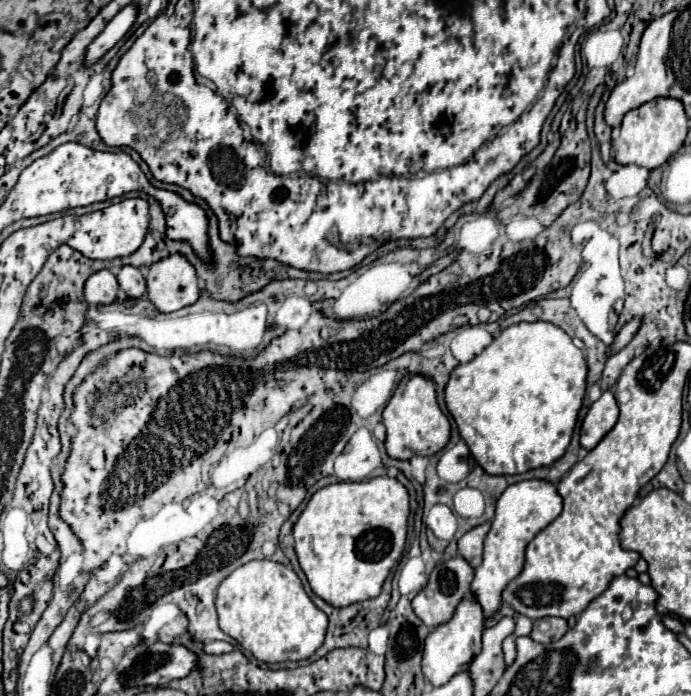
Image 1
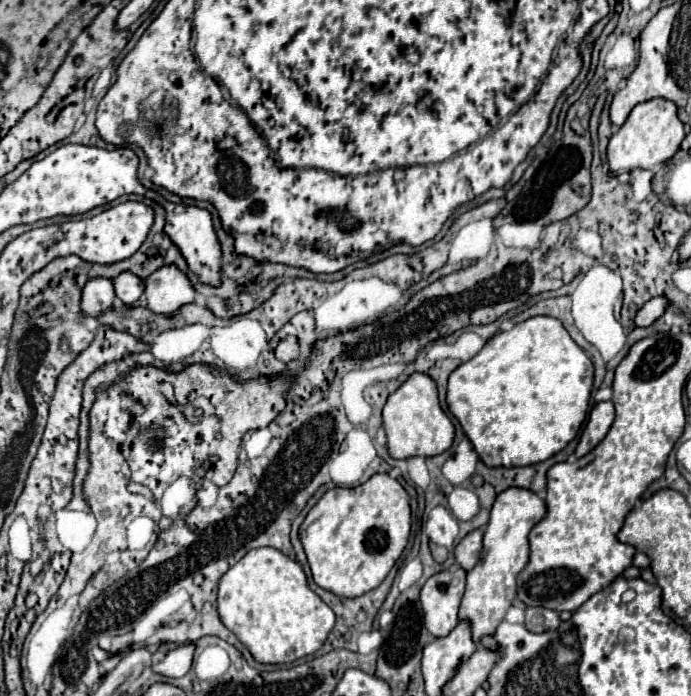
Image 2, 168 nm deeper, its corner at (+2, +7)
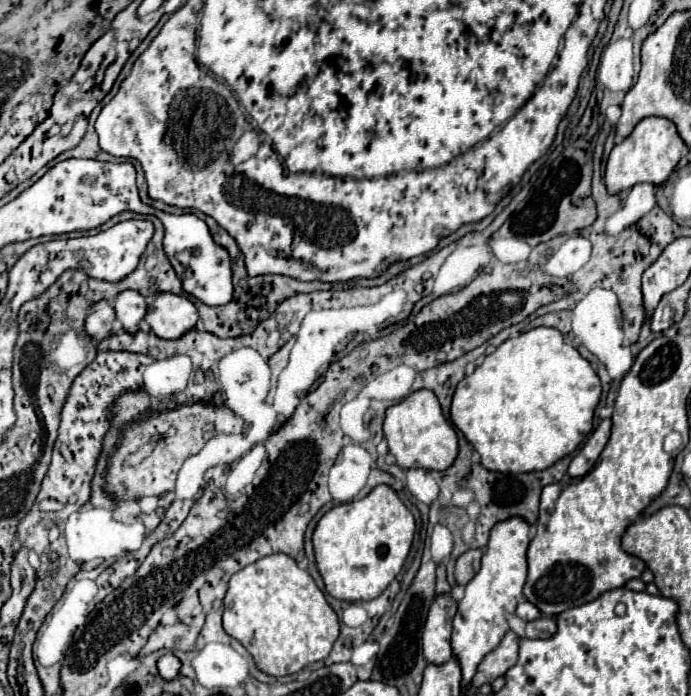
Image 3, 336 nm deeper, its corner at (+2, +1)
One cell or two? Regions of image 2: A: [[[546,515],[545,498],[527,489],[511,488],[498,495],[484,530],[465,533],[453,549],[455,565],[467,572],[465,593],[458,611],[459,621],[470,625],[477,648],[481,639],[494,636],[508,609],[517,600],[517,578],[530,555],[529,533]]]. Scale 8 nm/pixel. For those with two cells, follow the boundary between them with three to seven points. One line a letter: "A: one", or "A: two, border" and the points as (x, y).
A: two, border (484, 530), (482, 532), (482, 547), (479, 560), (467, 572)

